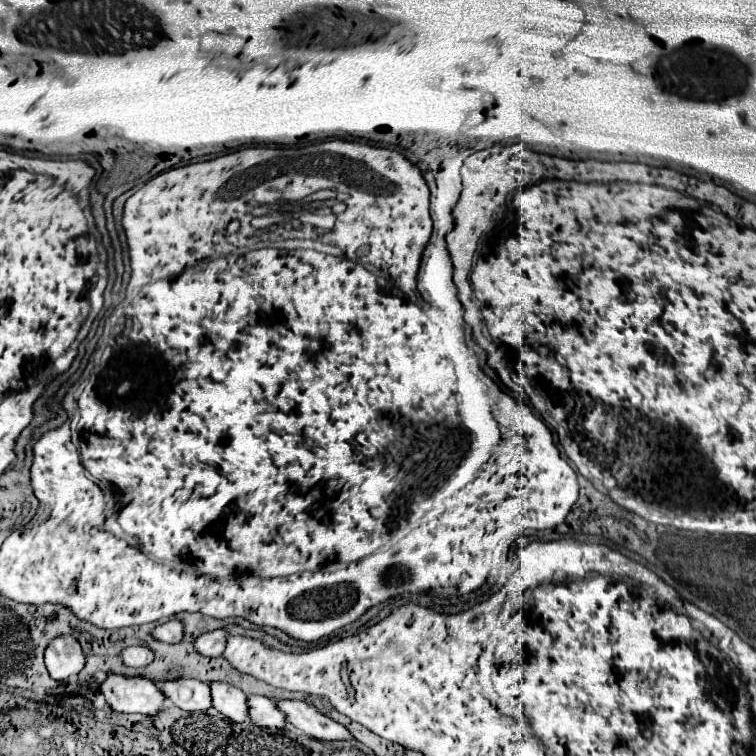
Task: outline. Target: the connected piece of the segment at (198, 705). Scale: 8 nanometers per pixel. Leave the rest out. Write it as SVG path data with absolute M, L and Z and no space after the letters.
M164 679L156 685L182 711L206 711L212 705L210 687L198 679Z

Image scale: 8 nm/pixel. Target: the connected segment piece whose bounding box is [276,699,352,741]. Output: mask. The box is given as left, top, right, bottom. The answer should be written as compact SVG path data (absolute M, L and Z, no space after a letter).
M276 699L276 707L284 713L286 723L300 729L304 735L320 739L320 741L332 741L332 739L352 739L352 735L346 731L346 727L338 725L330 717L322 715L316 707L312 707L306 701L298 699Z

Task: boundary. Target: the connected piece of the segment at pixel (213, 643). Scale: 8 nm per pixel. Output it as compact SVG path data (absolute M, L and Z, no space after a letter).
M222 627L222 629L200 635L196 639L196 649L200 649L202 655L206 657L220 657L226 647L226 639L228 639L228 629Z

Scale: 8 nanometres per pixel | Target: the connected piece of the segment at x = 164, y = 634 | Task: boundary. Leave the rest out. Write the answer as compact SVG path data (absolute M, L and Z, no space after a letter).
M172 619L168 623L158 625L152 635L164 643L180 643L184 639L184 623L178 619Z

